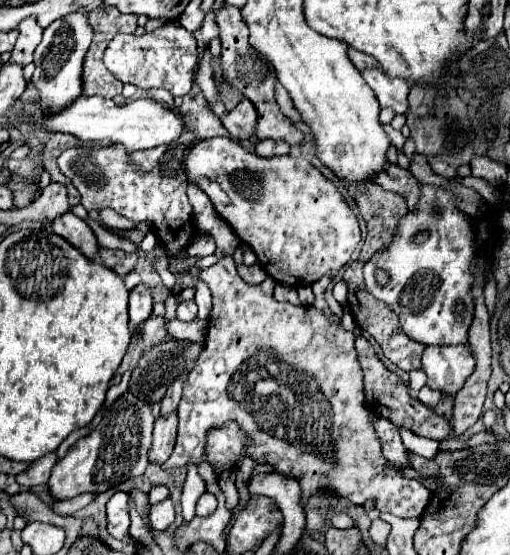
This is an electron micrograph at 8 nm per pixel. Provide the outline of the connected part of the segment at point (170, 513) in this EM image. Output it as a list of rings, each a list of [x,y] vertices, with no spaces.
[[[164,499],[150,507],[150,515],[148,515],[150,527],[156,531],[166,531],[174,523],[174,515],[176,515],[176,511],[174,511],[172,499]]]

